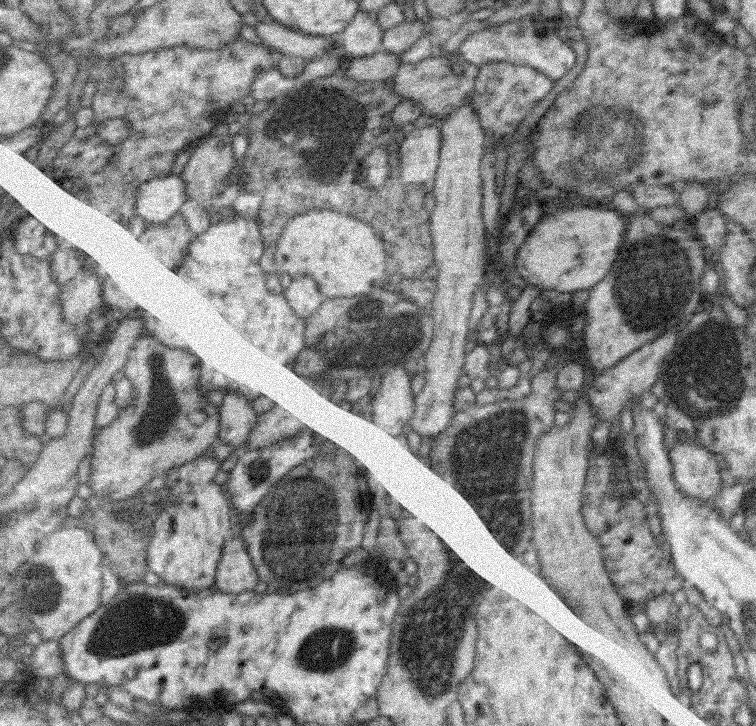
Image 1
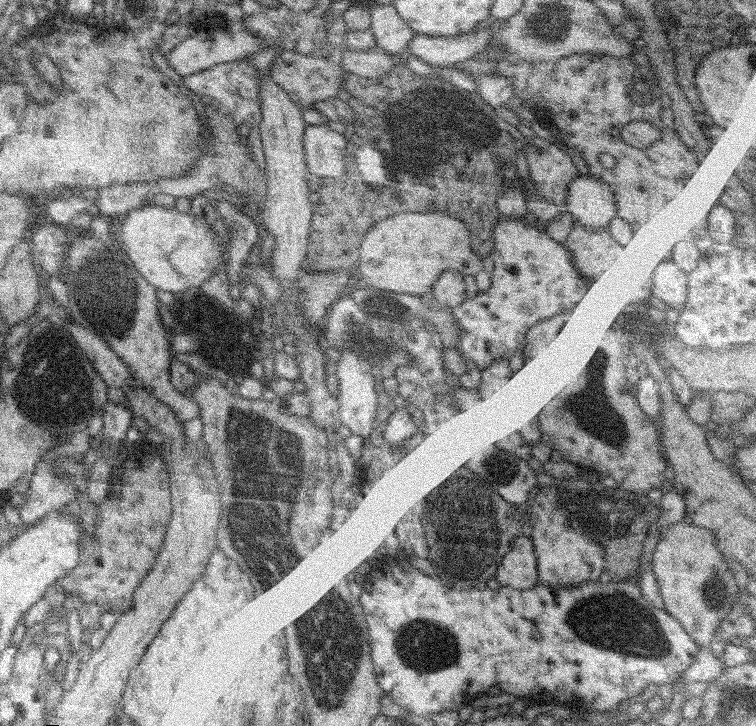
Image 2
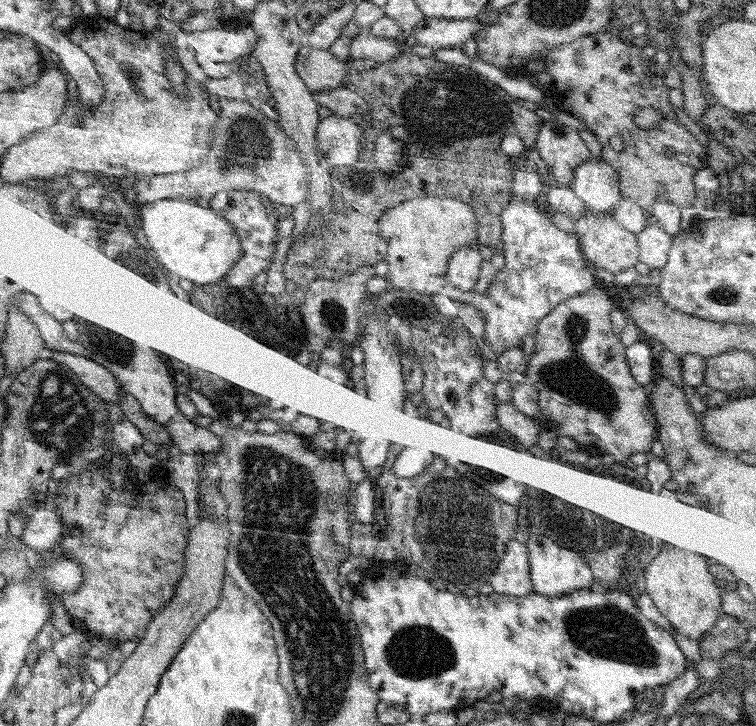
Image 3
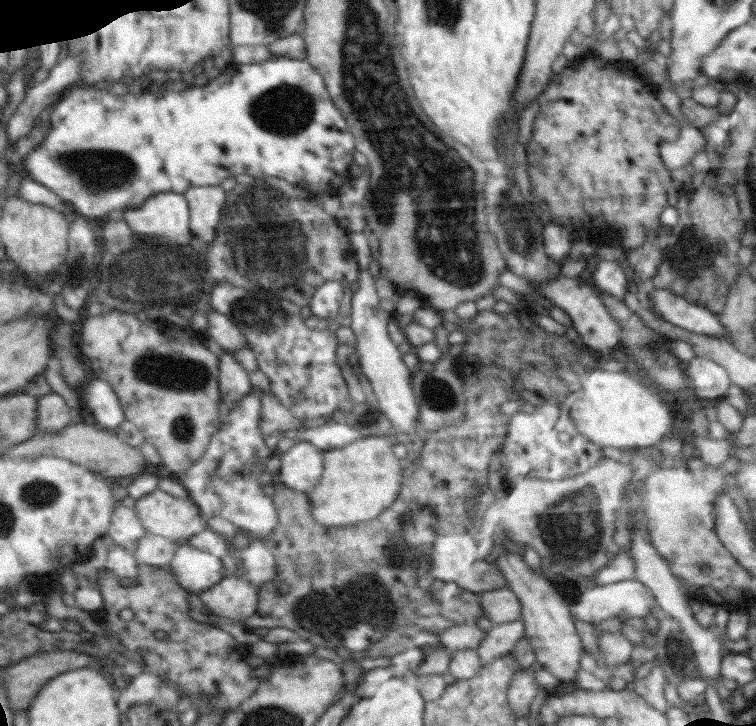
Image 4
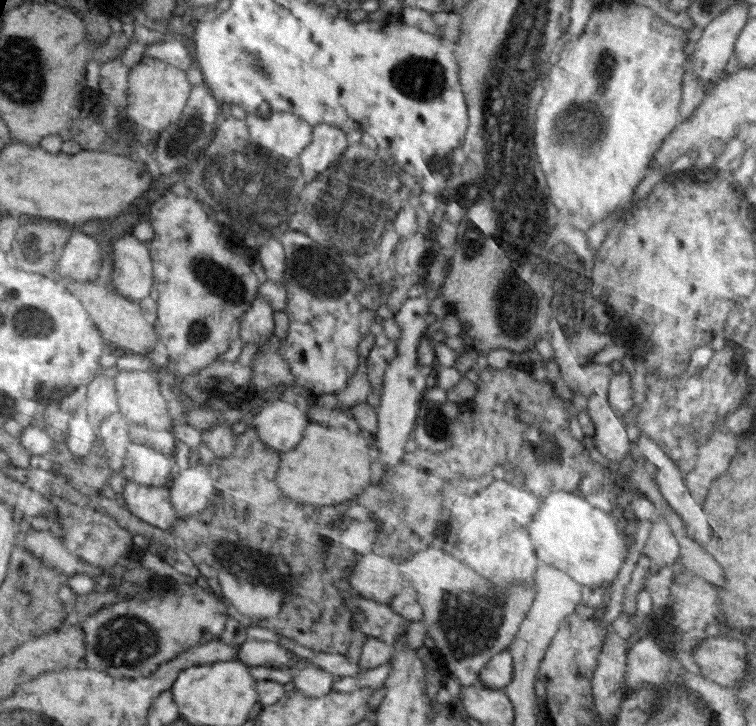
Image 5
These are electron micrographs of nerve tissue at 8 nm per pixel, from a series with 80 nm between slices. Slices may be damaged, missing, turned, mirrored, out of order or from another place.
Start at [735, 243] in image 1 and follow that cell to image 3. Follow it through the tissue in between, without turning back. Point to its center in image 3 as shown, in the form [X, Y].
[21, 348]

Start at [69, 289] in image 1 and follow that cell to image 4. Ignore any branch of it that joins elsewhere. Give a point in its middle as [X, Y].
[124, 529]

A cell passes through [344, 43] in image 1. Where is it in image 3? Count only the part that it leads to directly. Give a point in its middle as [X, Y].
[400, 6]

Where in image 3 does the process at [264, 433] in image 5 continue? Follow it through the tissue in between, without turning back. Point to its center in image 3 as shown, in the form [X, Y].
[464, 269]

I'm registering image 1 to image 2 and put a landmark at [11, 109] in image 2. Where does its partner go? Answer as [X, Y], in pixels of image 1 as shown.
[739, 110]

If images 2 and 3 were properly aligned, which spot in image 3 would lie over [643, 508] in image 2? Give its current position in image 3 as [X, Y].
[645, 485]

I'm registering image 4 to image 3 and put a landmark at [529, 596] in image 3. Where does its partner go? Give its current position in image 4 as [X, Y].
[183, 189]

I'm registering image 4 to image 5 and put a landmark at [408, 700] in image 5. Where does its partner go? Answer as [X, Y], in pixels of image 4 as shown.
[556, 629]

